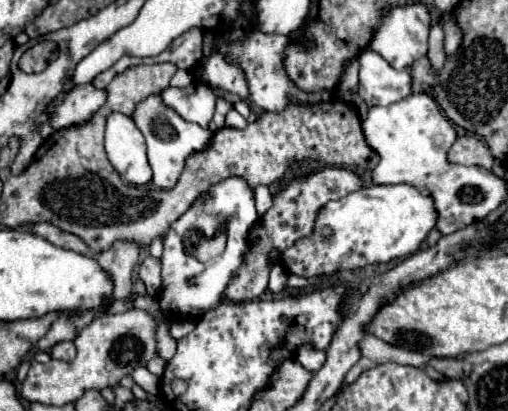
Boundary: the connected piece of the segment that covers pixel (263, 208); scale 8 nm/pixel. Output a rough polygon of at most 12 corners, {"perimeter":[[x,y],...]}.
{"perimeter":[[267,186],[255,188],[259,216],[271,206],[271,192]]}

